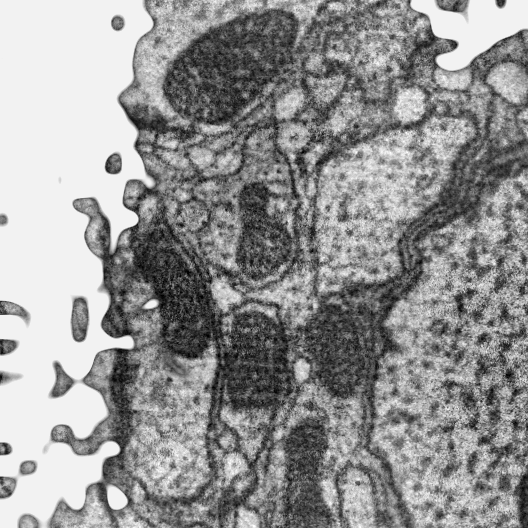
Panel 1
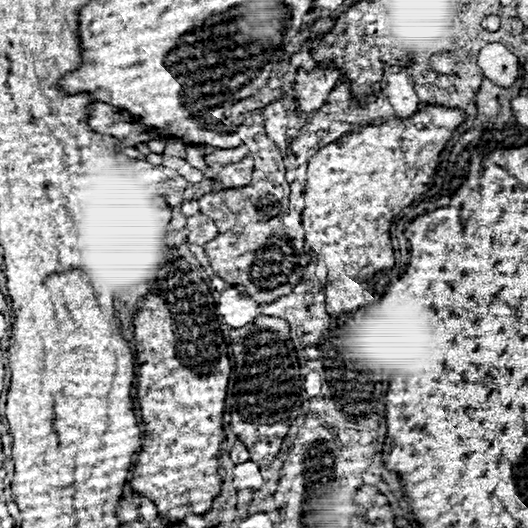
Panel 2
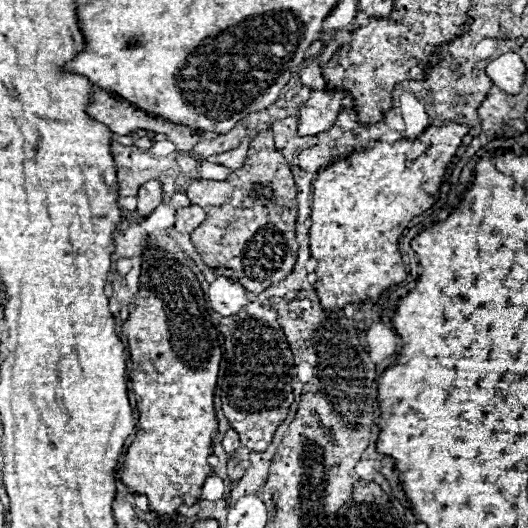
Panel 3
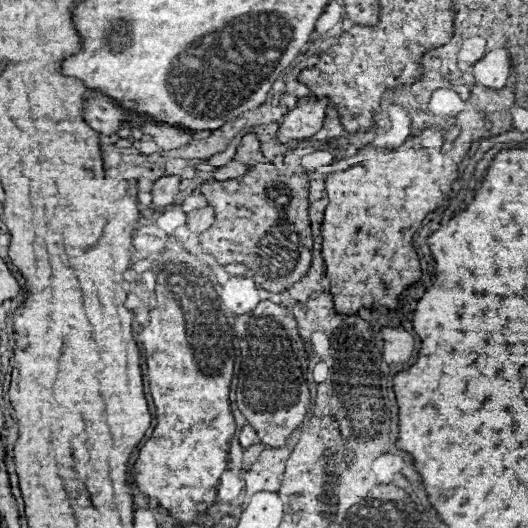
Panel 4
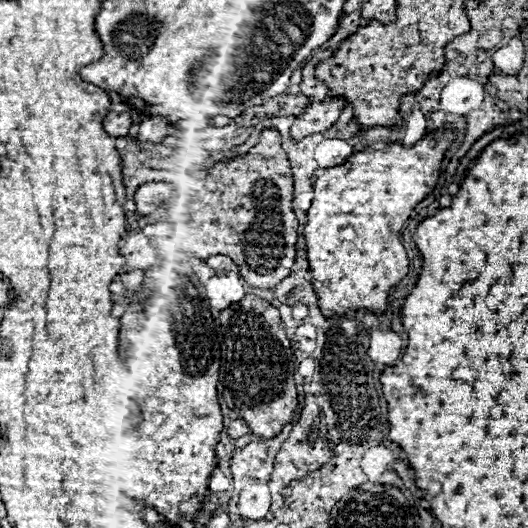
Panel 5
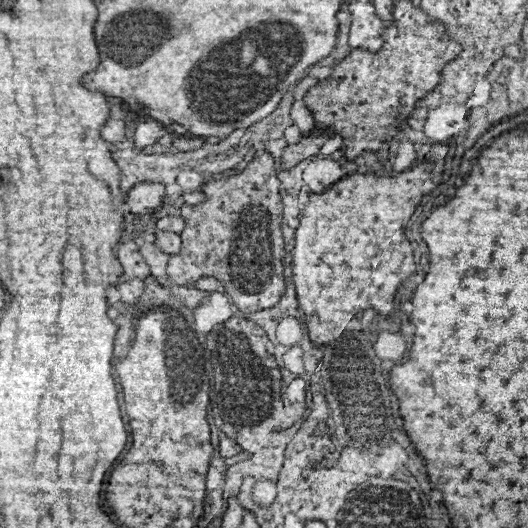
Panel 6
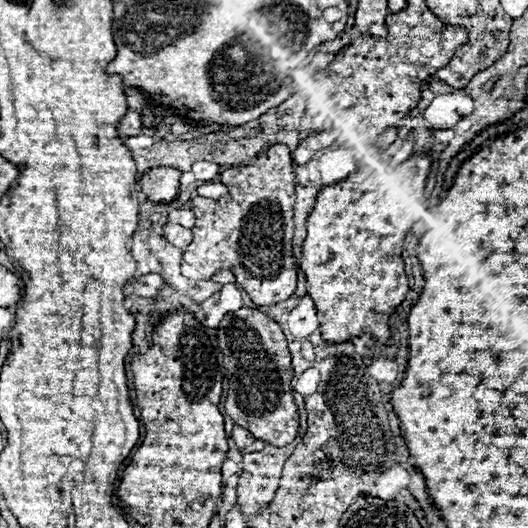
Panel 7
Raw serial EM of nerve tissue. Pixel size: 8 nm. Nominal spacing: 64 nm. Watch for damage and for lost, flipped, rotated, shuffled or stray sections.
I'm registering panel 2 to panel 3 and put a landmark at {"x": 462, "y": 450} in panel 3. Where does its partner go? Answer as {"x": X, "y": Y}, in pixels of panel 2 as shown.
{"x": 471, "y": 463}

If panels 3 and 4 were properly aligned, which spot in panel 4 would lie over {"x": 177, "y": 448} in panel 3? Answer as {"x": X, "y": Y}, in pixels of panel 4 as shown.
{"x": 192, "y": 446}

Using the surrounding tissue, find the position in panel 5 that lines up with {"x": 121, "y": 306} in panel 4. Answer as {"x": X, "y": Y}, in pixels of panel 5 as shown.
{"x": 104, "y": 316}

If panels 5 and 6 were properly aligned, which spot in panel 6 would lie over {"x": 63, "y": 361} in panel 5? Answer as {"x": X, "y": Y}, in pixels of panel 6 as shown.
{"x": 56, "y": 367}

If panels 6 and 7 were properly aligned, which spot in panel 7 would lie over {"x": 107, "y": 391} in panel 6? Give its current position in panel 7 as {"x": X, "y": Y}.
{"x": 120, "y": 382}

